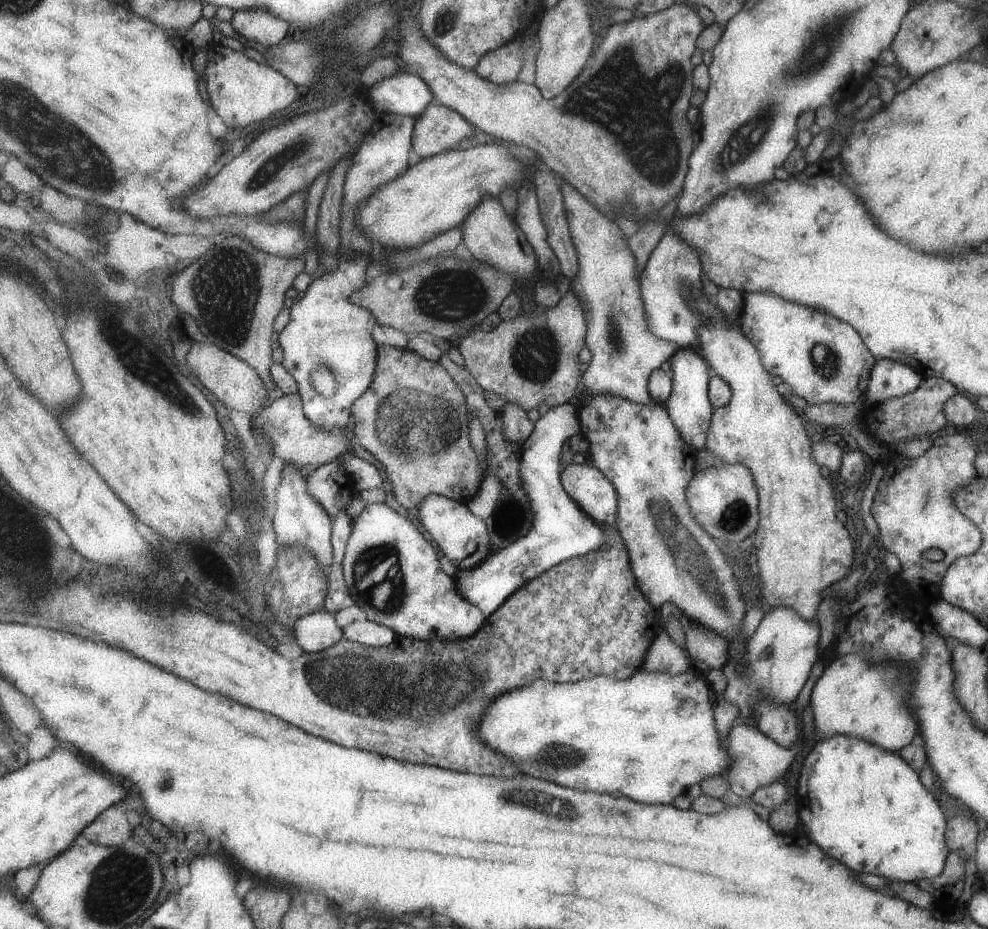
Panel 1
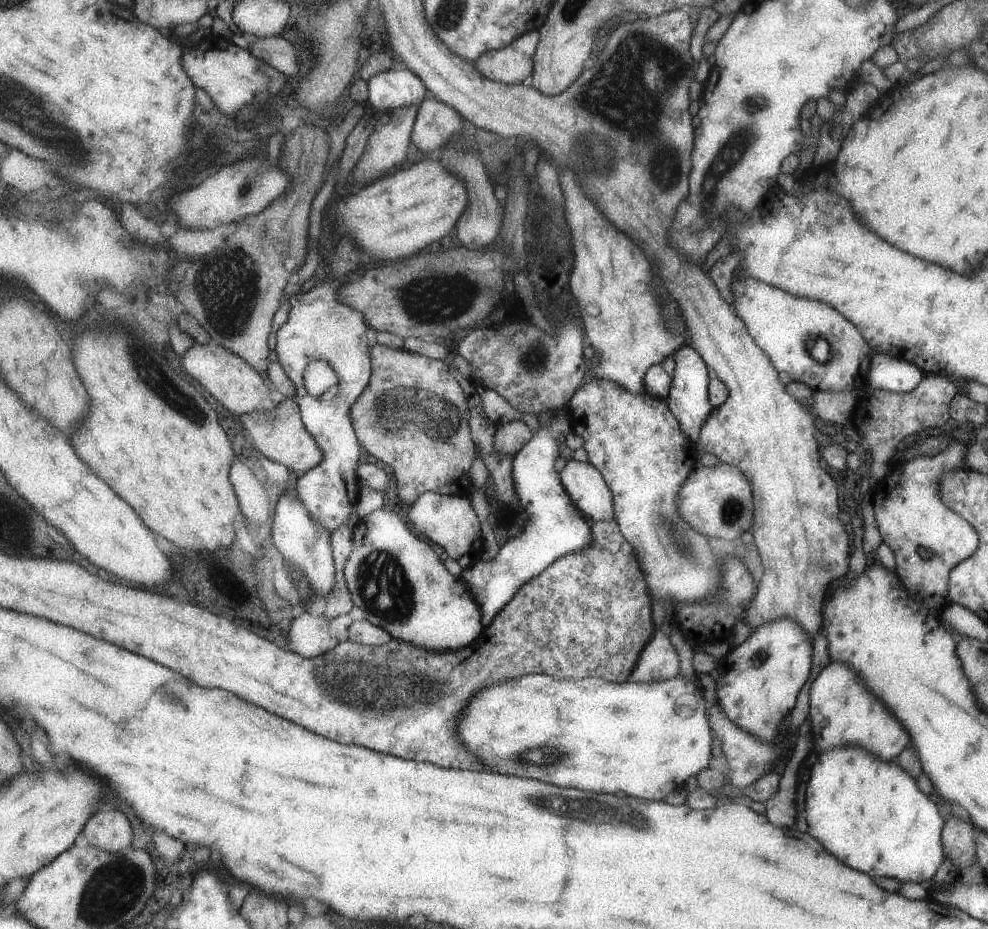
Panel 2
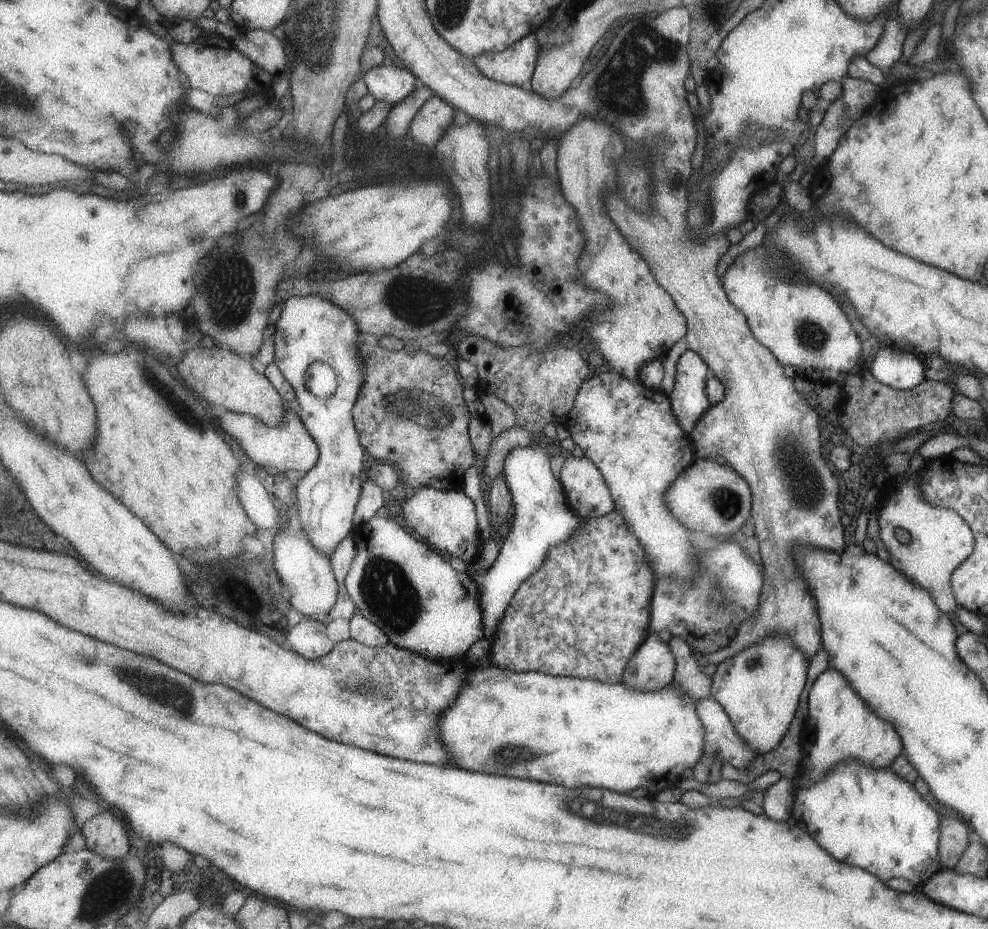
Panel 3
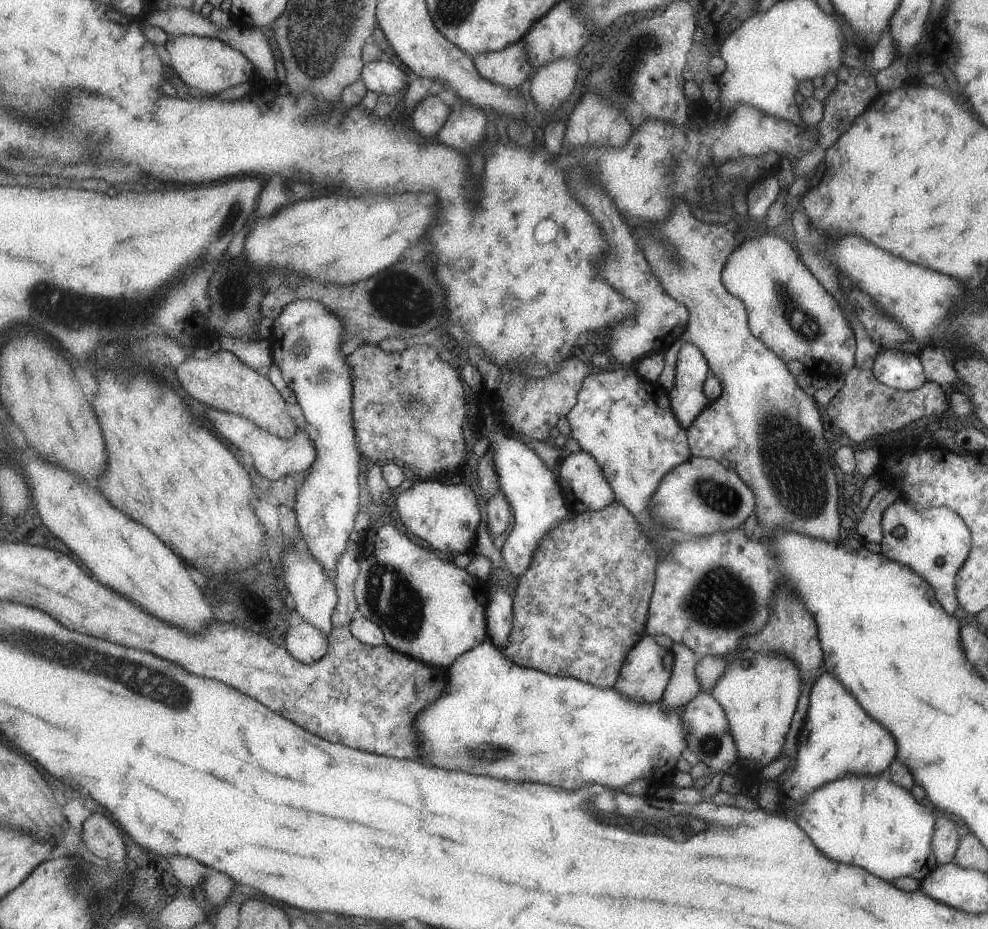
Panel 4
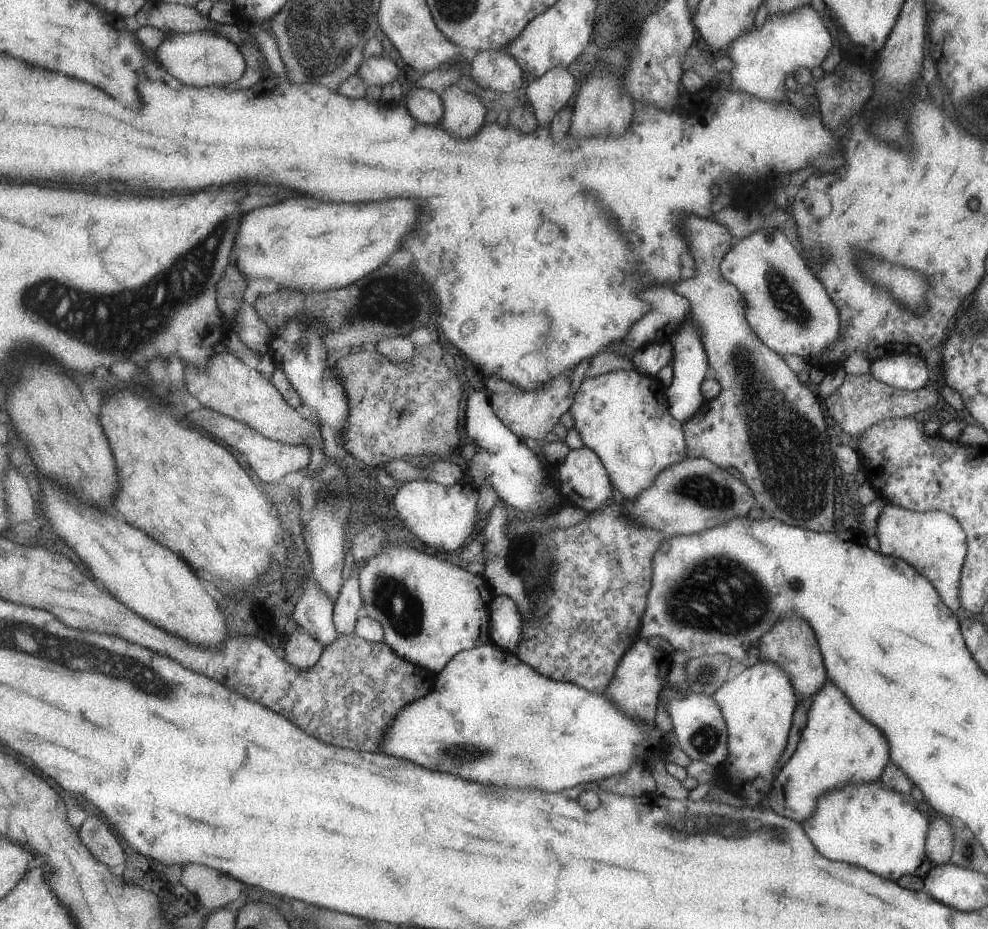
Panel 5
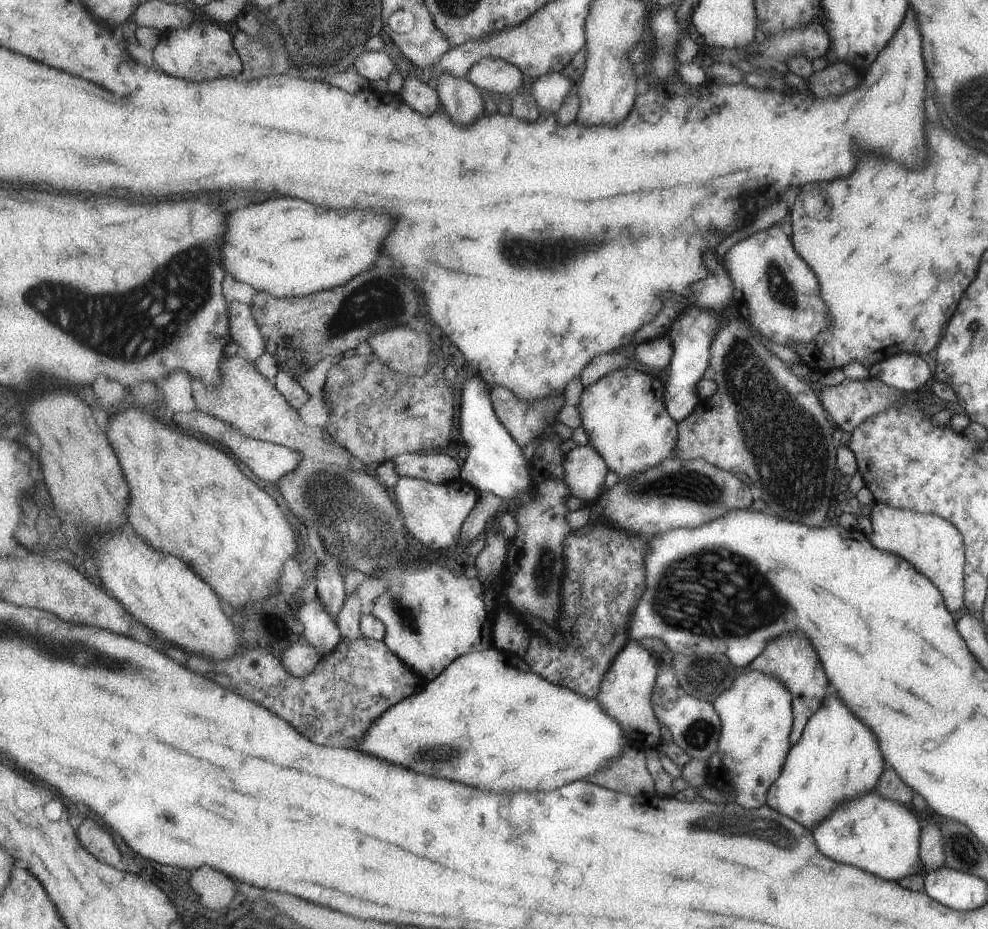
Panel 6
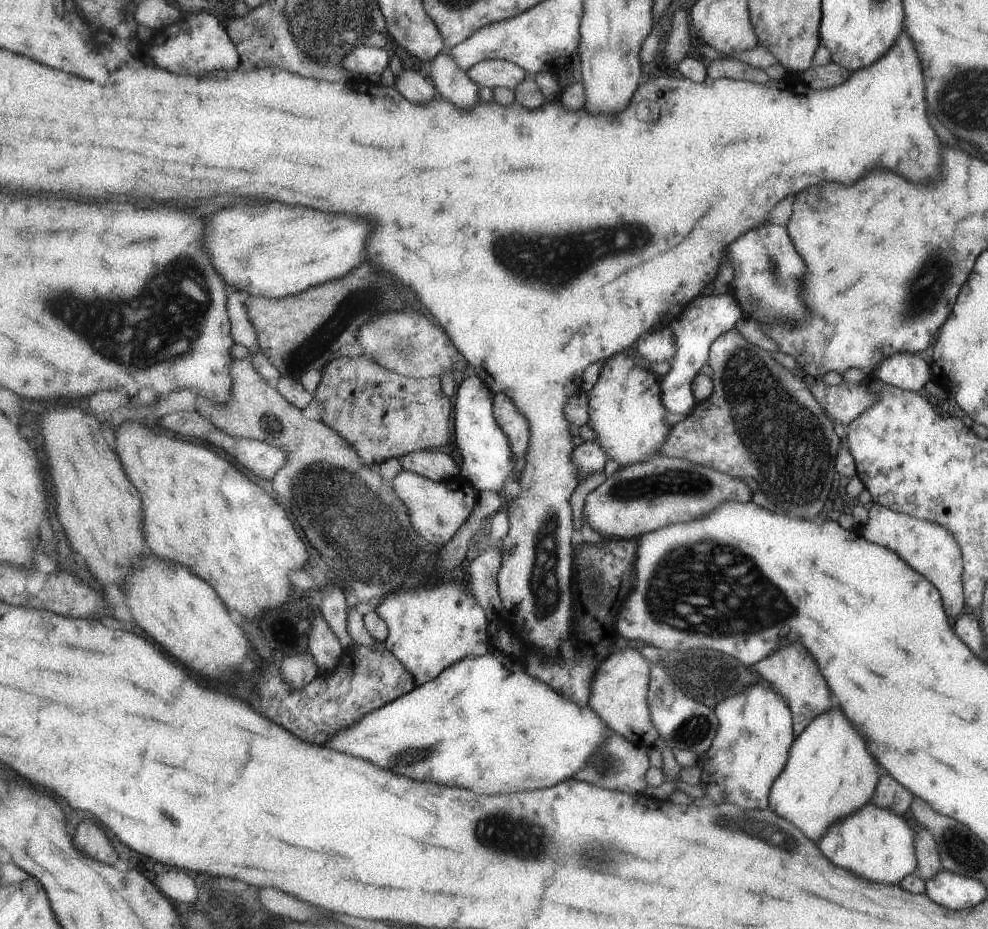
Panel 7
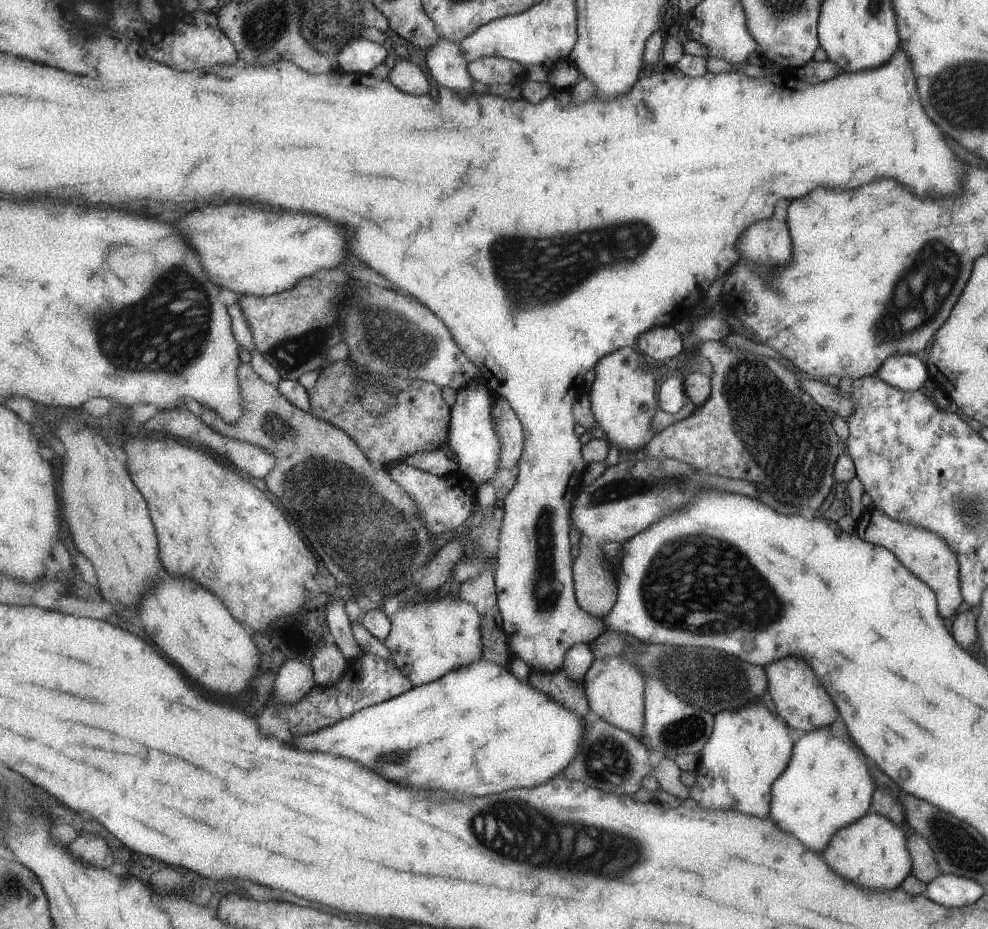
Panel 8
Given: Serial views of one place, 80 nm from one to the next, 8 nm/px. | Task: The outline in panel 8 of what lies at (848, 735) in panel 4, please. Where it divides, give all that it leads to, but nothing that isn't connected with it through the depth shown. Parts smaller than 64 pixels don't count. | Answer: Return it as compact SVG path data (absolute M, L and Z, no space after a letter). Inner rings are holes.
M829 727L812 729L797 741L796 746L792 748L792 759L789 760L788 767L771 788L769 818L773 818L773 822L783 832L797 836L797 840L801 840L801 844L805 844L805 848L809 848L811 852L821 852L840 828L855 823L857 819L867 814L876 788L875 780L870 770L867 770L867 766L863 764L859 752L855 752L847 740L831 736Z

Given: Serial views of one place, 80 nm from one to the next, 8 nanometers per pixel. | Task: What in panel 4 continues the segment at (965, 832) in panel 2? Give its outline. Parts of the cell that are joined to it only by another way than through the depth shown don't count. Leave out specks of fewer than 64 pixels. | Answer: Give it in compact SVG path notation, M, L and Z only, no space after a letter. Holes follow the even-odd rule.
M937 818L936 832L932 836L931 848L936 864L951 863L961 837L957 836L957 824L949 818Z

